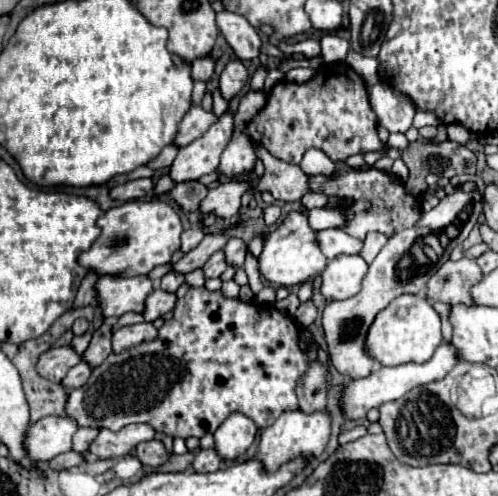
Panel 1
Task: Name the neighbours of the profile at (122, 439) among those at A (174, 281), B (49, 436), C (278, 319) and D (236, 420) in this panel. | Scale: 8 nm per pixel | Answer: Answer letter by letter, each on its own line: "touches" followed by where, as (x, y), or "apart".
A: apart
B: apart
C: touches (128, 425)
D: apart

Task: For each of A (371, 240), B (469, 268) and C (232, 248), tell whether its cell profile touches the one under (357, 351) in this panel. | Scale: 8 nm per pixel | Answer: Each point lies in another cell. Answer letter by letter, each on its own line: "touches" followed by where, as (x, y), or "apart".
A: touches (379, 252)
B: touches (433, 274)
C: apart

